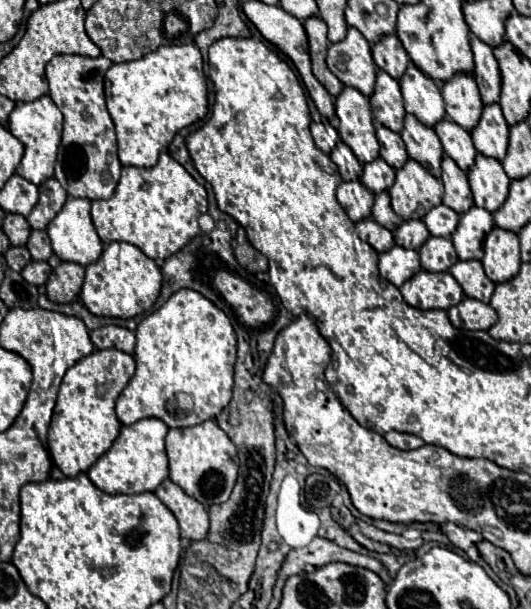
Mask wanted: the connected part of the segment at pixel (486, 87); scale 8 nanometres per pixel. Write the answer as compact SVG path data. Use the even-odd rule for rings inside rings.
M472 36L470 40L472 52L474 52L474 80L480 88L480 96L484 104L498 102L500 98L500 70L498 62L492 54L492 48Z

